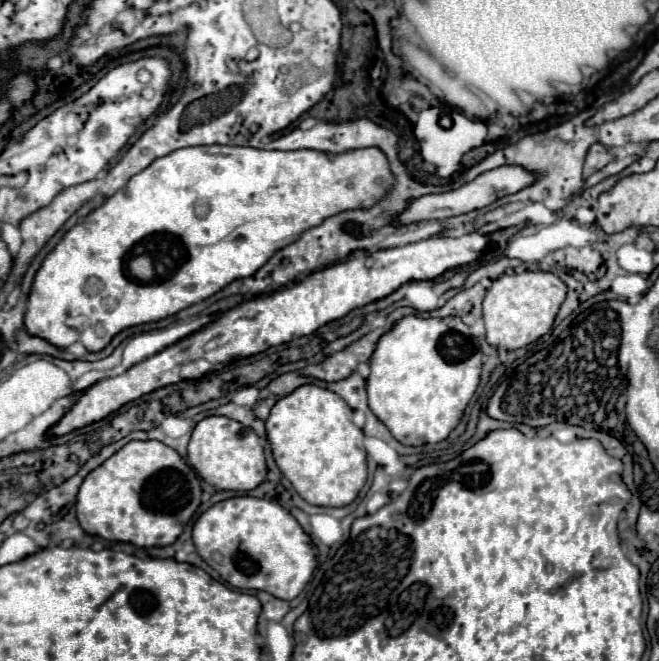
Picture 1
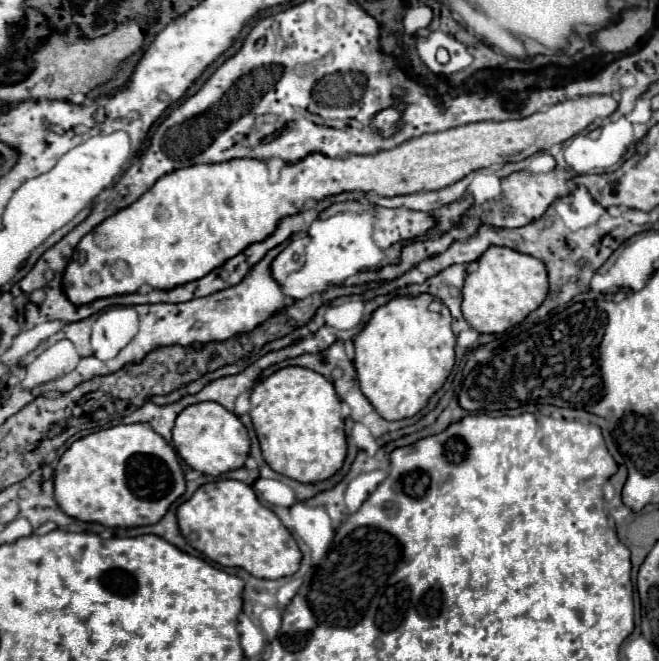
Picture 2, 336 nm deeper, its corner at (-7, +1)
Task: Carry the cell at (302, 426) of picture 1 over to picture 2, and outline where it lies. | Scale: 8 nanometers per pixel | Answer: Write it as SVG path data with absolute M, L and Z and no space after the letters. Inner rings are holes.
M287 366L271 376L257 382L251 390L251 420L253 428L261 446L261 454L265 462L279 474L289 476L299 482L321 482L333 476L345 460L347 442L345 442L345 428L343 418L339 414L341 400L337 398L337 392L333 390L333 384L323 378L321 374L301 368L301 366Z

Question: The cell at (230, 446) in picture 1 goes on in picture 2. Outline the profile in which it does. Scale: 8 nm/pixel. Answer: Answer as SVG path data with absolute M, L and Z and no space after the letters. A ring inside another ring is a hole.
M199 402L187 406L177 418L173 426L173 446L177 454L191 466L203 474L221 476L229 470L241 468L249 454L249 434L241 420L225 410L219 402Z

